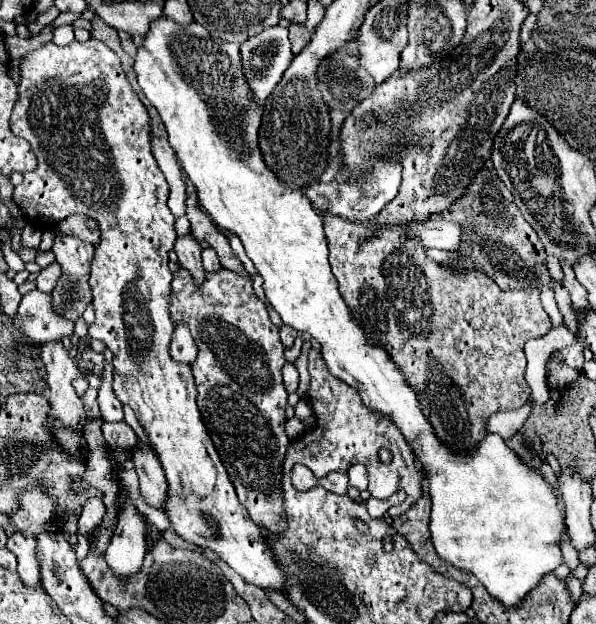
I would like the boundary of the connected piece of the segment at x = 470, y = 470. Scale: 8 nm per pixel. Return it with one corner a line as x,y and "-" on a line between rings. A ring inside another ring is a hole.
160,18
150,26
144,44
138,48
134,70
138,74
142,92
158,110
166,126
170,146
182,162
188,178
198,188
202,208
210,214
218,228
224,228
240,238
248,258
264,278
266,298
280,314
282,322
298,332
312,334
322,344
322,356
330,372
354,386
364,404
368,404
372,410
384,416
388,414
390,420
402,430
406,442
410,442
416,458
428,474
428,494
432,498
430,532
436,552
456,568
470,570
492,598
500,600
508,608
518,608
528,592
540,584
542,576
564,564
560,542
566,534
566,522
556,490
552,484
548,484
540,470
526,466
497,434
487,434
486,440
482,440
482,444
466,456
452,454
448,448
444,448
436,434
432,434
432,426
428,426
418,406
416,394
406,384
406,378
398,366
384,352
384,348
368,344
360,326
352,322
350,310
338,292
338,282
330,272
322,218
312,210
308,198
300,190
288,190
288,186
276,180
268,166
264,166
258,148
262,106
252,102
252,96
248,94
248,84
244,82
242,74
240,46
212,36
200,24
180,26
168,18

